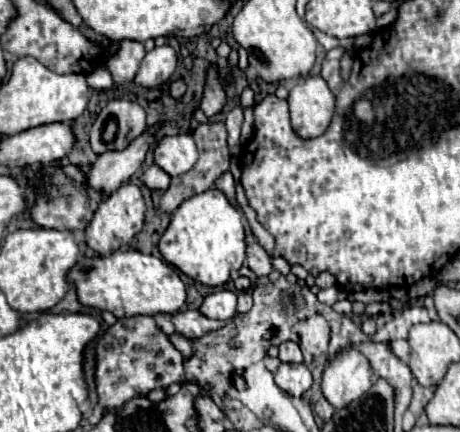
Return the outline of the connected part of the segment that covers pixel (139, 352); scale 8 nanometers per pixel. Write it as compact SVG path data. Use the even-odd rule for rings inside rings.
M136 315L136 317L122 317L118 319L96 343L96 395L98 405L104 411L120 409L126 401L134 397L146 397L154 389L166 389L172 383L182 383L184 379L184 357L182 353L170 343L168 335L154 325L154 317L150 315Z

